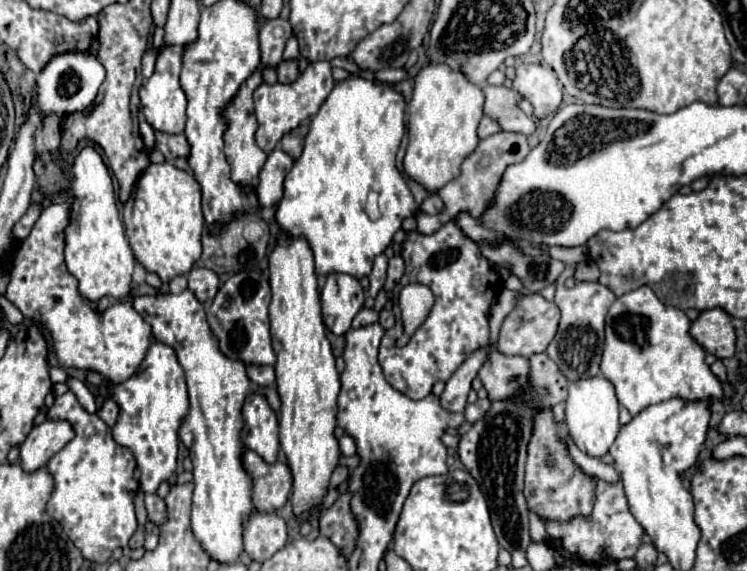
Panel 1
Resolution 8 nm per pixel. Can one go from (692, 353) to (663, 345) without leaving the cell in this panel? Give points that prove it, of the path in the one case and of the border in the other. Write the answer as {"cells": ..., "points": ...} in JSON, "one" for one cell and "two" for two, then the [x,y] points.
{"cells":"one","points":[[683,342]]}

